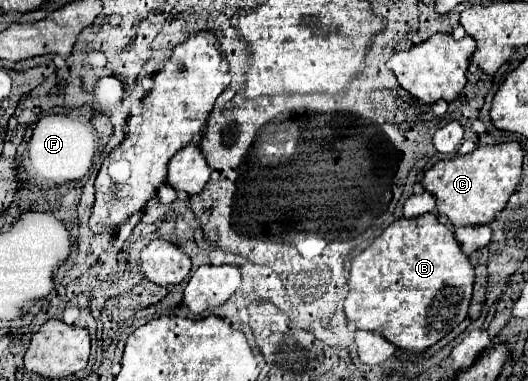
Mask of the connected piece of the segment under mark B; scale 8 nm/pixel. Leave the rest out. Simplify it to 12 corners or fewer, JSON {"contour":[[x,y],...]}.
{"contour":[[435,214],[353,258],[347,320],[423,354],[467,318],[473,264]]}

